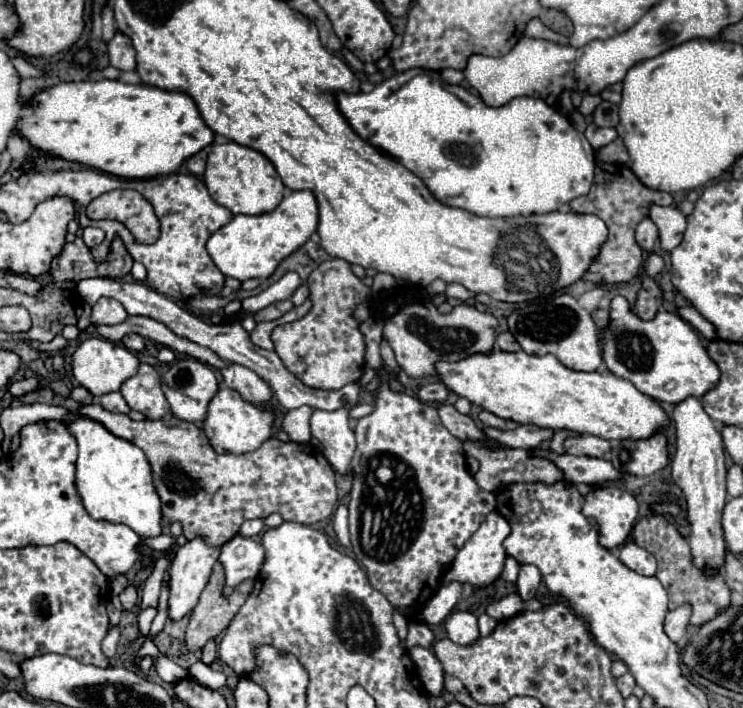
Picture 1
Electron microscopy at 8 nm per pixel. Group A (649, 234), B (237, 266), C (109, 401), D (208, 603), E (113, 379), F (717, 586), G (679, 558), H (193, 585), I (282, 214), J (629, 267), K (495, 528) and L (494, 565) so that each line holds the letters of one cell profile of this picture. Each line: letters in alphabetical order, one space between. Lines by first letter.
A
B I
C
D
E
F G
H
J
K L

